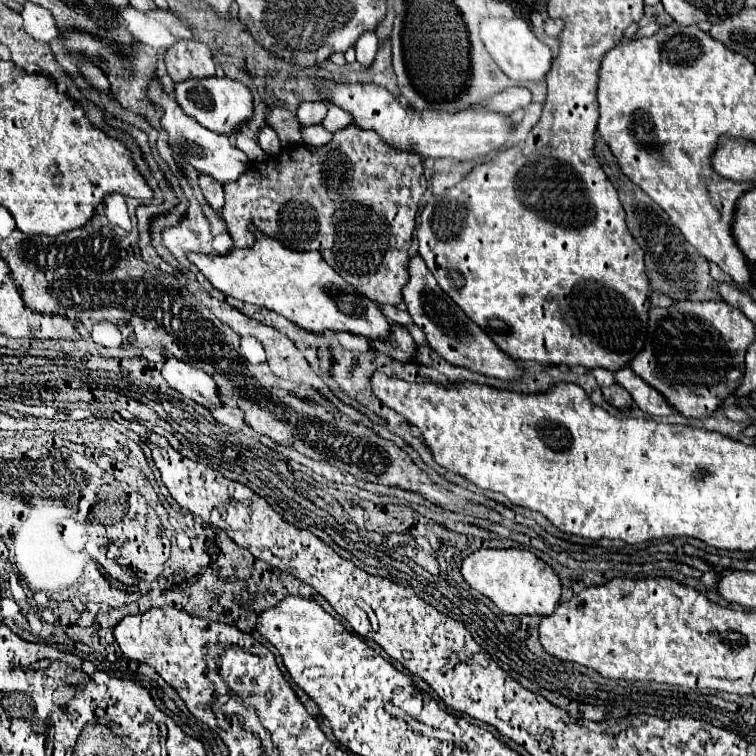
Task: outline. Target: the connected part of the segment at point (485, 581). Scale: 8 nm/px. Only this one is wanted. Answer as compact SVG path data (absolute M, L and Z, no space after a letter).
M478 549L464 557L460 569L464 581L486 595L508 615L550 615L560 605L560 579L550 565L526 549Z

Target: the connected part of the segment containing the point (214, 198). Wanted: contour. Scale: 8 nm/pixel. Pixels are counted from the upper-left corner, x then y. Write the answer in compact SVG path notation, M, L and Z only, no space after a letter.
M200 175L200 187L202 187L202 193L204 193L206 201L208 201L214 209L222 209L222 207L224 207L222 183L214 181L210 175Z

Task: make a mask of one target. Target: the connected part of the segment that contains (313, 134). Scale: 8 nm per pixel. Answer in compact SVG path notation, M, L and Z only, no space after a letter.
M312 125L312 127L302 127L302 137L308 145L320 147L332 141L332 133L326 131L322 125Z

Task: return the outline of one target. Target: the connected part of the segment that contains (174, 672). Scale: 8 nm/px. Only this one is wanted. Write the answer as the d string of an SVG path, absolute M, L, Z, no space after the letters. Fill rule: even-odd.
M156 607L156 609L148 609L144 613L138 613L138 615L124 617L114 627L114 639L128 659L154 667L156 673L168 685L172 685L176 689L176 693L182 697L186 707L198 719L202 719L202 715L204 715L204 705L206 707L210 707L214 703L224 705L228 701L228 697L212 695L212 681L206 675L208 669L206 669L204 660L206 648L210 643L219 645L236 643L236 646L246 649L253 646L254 643L257 644L250 634L240 631L232 624L200 619L200 617L188 615L184 611L178 611L174 607ZM217 637L219 641L213 641L213 638Z

